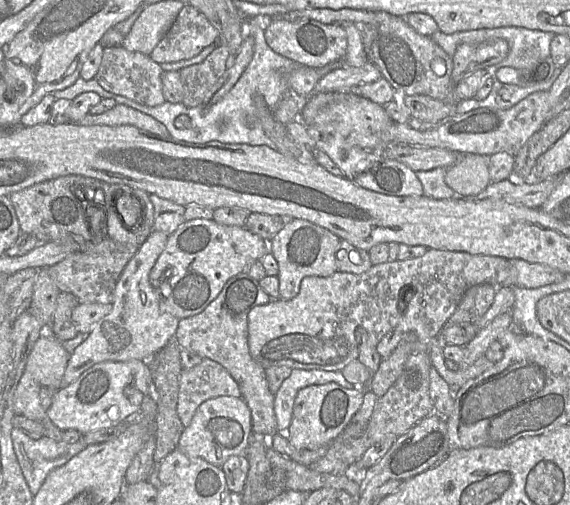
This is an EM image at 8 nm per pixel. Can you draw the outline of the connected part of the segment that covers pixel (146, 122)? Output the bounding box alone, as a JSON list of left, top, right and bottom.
[79,104,170,139]

